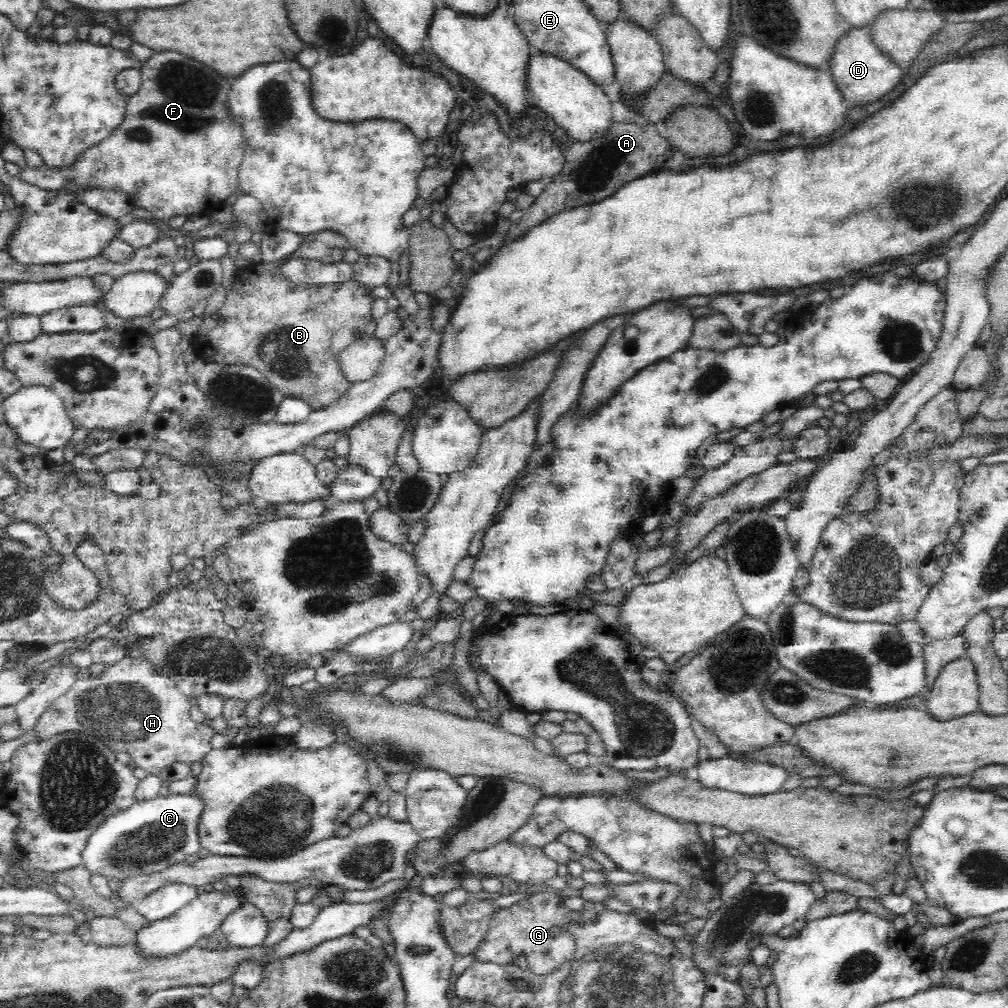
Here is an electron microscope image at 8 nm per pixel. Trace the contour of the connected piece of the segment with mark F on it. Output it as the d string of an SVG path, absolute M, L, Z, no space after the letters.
M174 50L152 52L139 68L142 83L139 90L127 97L124 118L98 146L90 148L68 168L30 167L18 164L15 178L36 186L40 190L63 190L68 181L80 183L80 187L104 187L120 189L129 195L134 207L148 210L154 220L169 222L172 217L200 215L206 206L223 205L223 200L238 193L238 171L243 162L245 138L240 122L233 120L226 108L228 82L200 64Z

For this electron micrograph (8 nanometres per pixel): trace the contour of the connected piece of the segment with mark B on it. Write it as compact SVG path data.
M322 230L316 234L304 235L300 248L288 258L271 263L260 262L252 264L250 268L240 269L235 275L234 283L227 287L223 305L217 312L202 319L202 324L188 344L204 362L254 366L284 397L304 400L313 410L327 408L350 387L339 366L338 352L342 353L348 344L364 334L366 325L373 319L371 306L375 298L370 295L367 287L354 279L325 285L294 283L281 274L281 266L288 259L296 258L314 259L324 263L340 262L349 247L346 237L340 233Z

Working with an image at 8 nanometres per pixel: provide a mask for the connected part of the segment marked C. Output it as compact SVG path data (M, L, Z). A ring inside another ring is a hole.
M194 790L183 795L173 792L168 796L159 794L156 798L144 802L134 802L130 808L106 818L106 822L100 826L100 829L91 835L83 851L83 865L90 870L91 874L100 874L107 879L113 877L122 882L132 876L160 872L172 864L186 862L201 849L198 824L202 818L204 806L206 806L204 799L198 793L194 793Z

